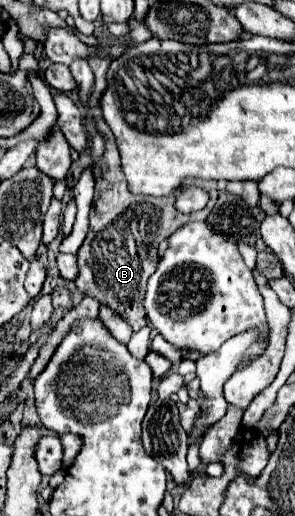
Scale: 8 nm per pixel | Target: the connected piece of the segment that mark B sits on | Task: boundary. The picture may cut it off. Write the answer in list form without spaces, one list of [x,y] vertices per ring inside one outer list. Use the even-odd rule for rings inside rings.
[[[93,58],[93,60],[89,60],[89,64],[95,72],[95,88],[91,94],[91,106],[93,106],[93,116],[95,116],[97,128],[105,138],[105,154],[99,162],[93,164],[95,200],[91,206],[87,238],[77,252],[79,276],[75,278],[75,288],[85,296],[95,298],[99,304],[113,308],[133,328],[133,332],[139,332],[143,326],[147,326],[147,316],[145,316],[145,308],[143,308],[145,284],[161,260],[157,254],[157,246],[161,240],[159,234],[173,234],[179,226],[193,222],[193,220],[203,222],[211,214],[211,210],[217,202],[217,186],[215,186],[215,182],[207,182],[207,180],[199,182],[199,186],[203,186],[203,190],[209,194],[209,202],[203,210],[193,212],[193,214],[183,214],[175,208],[175,200],[177,200],[175,194],[165,196],[165,198],[131,194],[127,188],[123,168],[121,168],[121,158],[119,158],[119,150],[115,144],[115,136],[109,130],[109,126],[105,124],[101,110],[99,110],[99,96],[103,94],[103,90],[107,86],[105,72],[107,72],[111,60],[109,58]]]

